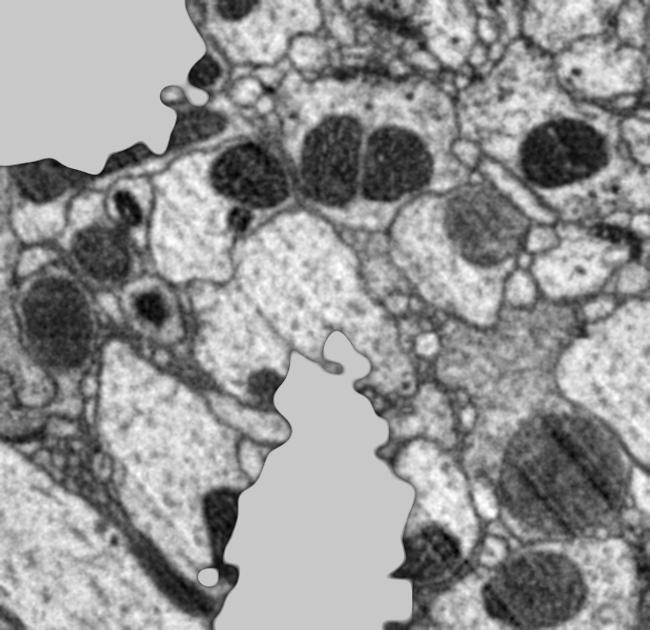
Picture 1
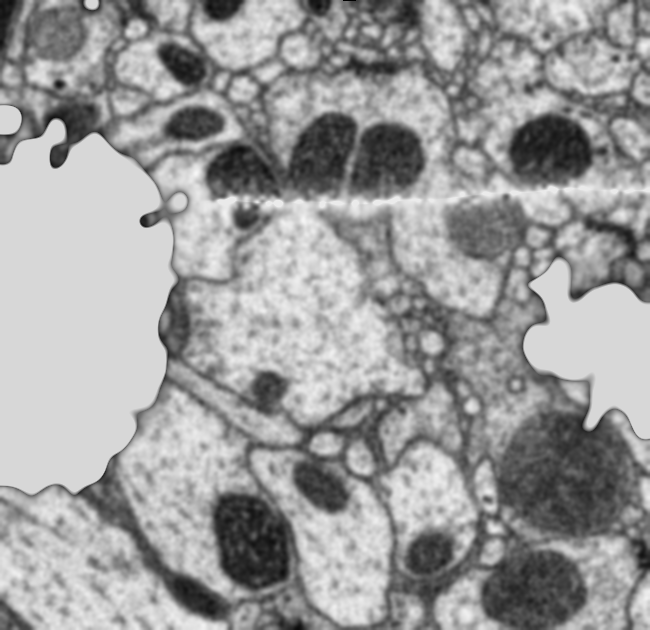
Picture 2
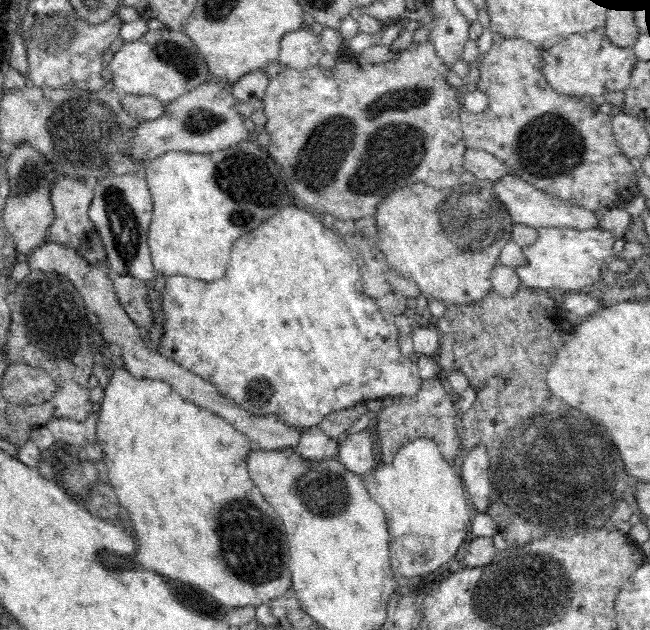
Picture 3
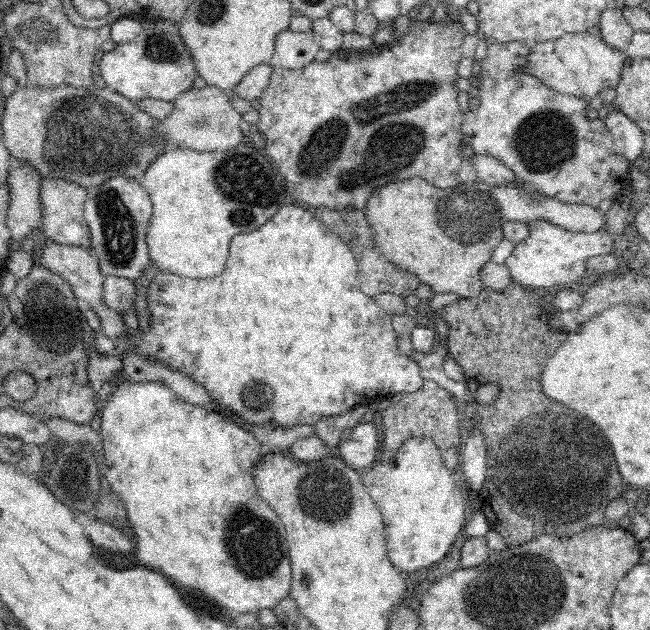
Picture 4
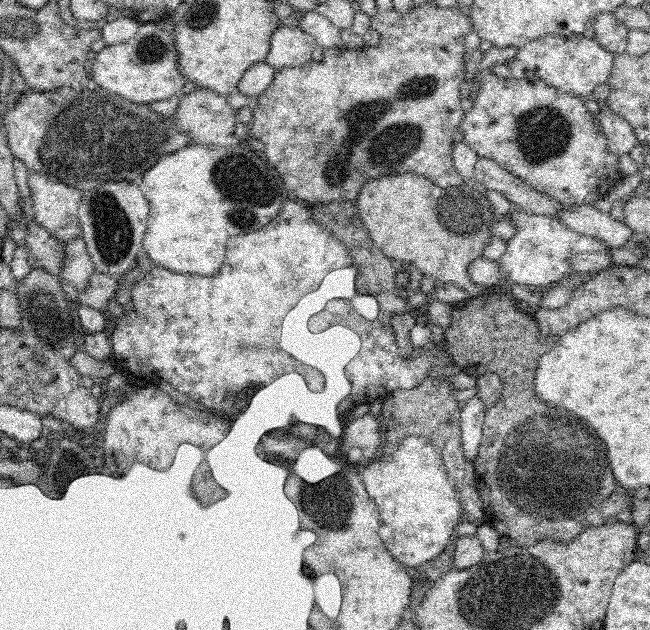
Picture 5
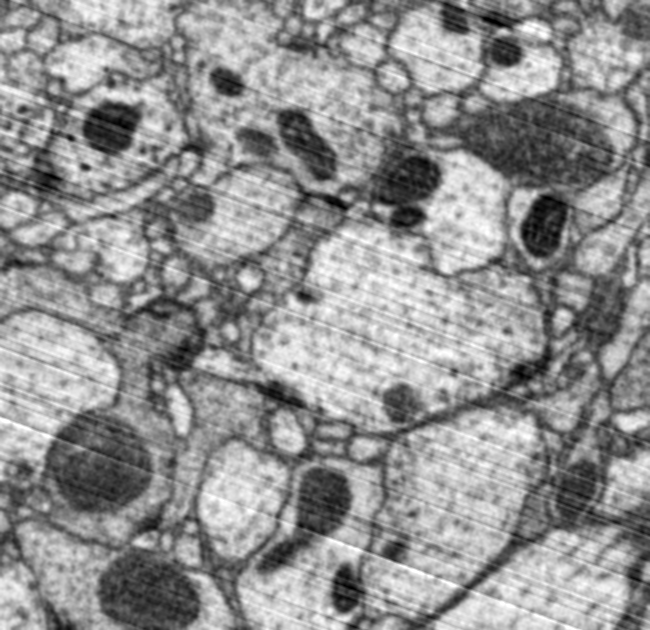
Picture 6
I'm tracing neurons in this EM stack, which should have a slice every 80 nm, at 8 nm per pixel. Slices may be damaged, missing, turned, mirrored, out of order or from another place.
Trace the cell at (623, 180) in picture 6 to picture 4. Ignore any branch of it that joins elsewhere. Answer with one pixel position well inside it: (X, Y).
(63, 223)

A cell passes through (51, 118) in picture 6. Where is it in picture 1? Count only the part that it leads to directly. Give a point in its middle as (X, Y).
(647, 143)

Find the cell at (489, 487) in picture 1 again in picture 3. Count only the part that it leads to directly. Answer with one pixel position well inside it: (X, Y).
(476, 470)

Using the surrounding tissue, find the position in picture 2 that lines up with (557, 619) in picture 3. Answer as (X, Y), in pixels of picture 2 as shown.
(562, 619)

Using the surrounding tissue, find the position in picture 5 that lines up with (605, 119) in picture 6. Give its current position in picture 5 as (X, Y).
(44, 119)

